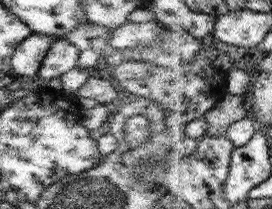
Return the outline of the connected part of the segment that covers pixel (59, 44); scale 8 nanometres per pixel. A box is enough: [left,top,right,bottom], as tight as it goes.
[37,38,80,79]

